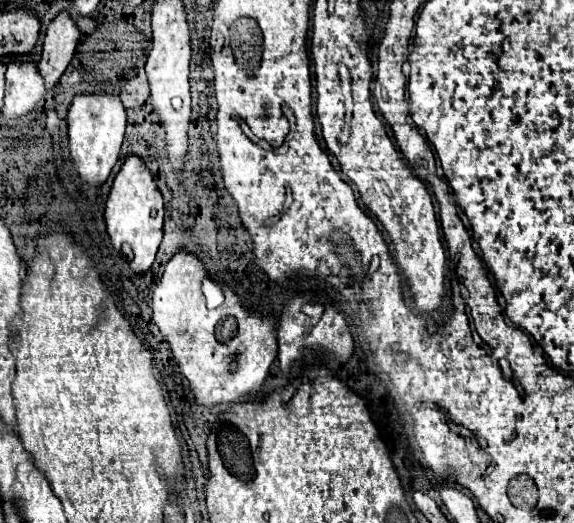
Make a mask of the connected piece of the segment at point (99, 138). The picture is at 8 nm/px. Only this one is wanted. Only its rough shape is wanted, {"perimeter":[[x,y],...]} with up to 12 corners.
{"perimeter":[[77,93],[71,159],[101,185],[119,159],[125,107],[117,95]]}

